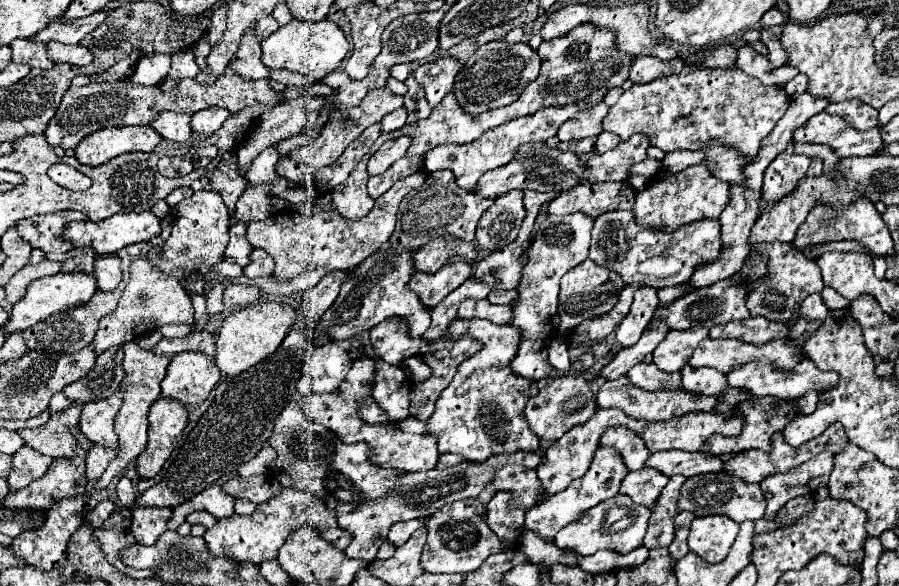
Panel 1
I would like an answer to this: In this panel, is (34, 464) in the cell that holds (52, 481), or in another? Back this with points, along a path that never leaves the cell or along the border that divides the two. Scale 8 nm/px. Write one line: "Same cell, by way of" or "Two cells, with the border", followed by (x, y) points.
Two cells, with the border (10, 493), (18, 492), (30, 486), (31, 482), (42, 478), (53, 463), (53, 459)

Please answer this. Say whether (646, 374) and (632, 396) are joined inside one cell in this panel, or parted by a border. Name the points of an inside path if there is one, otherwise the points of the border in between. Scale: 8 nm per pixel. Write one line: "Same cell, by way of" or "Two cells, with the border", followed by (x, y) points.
Two cells, with the border (627, 375), (632, 385), (638, 386), (648, 393), (658, 393), (661, 390), (681, 392), (683, 389)

